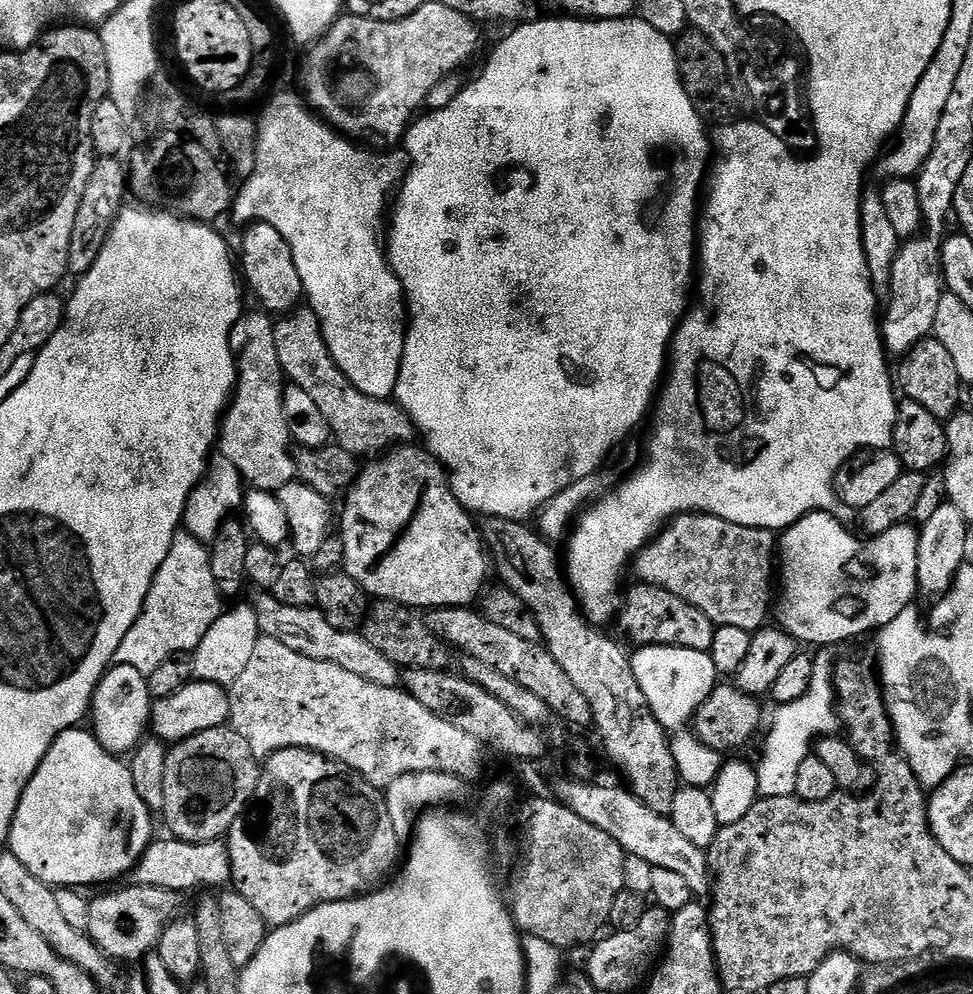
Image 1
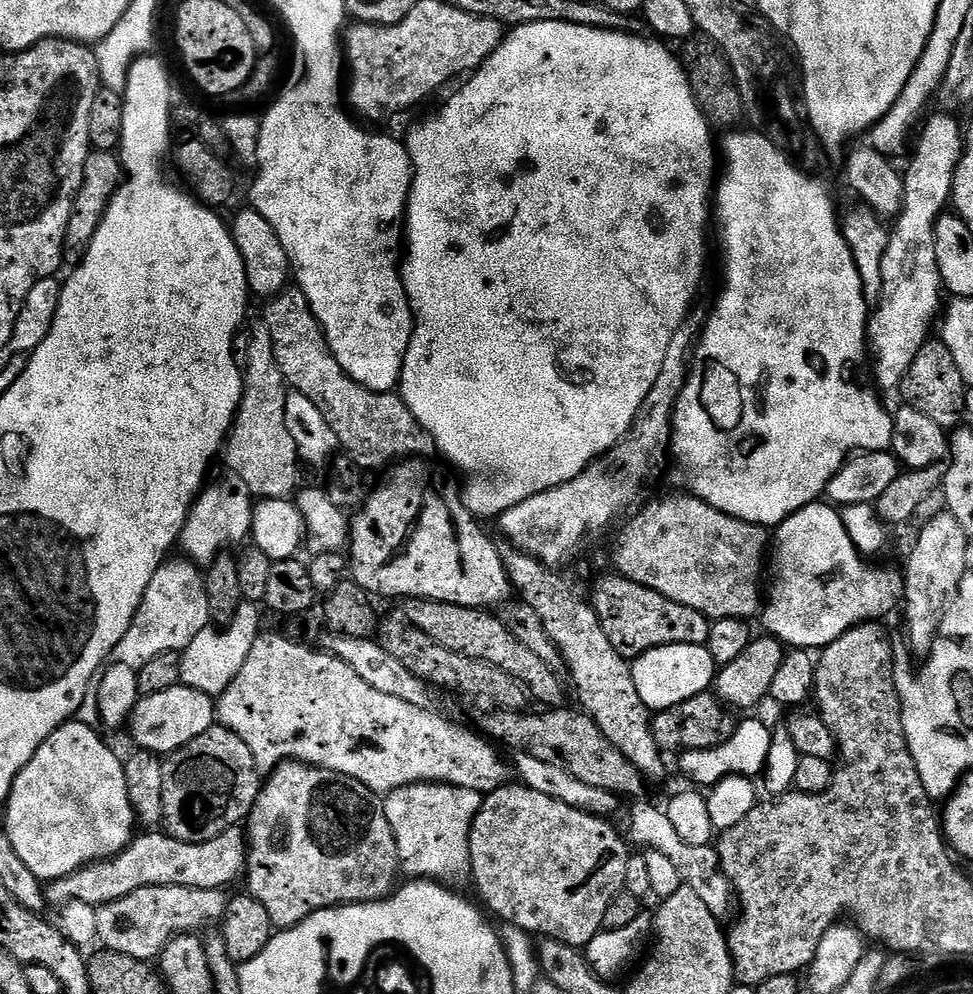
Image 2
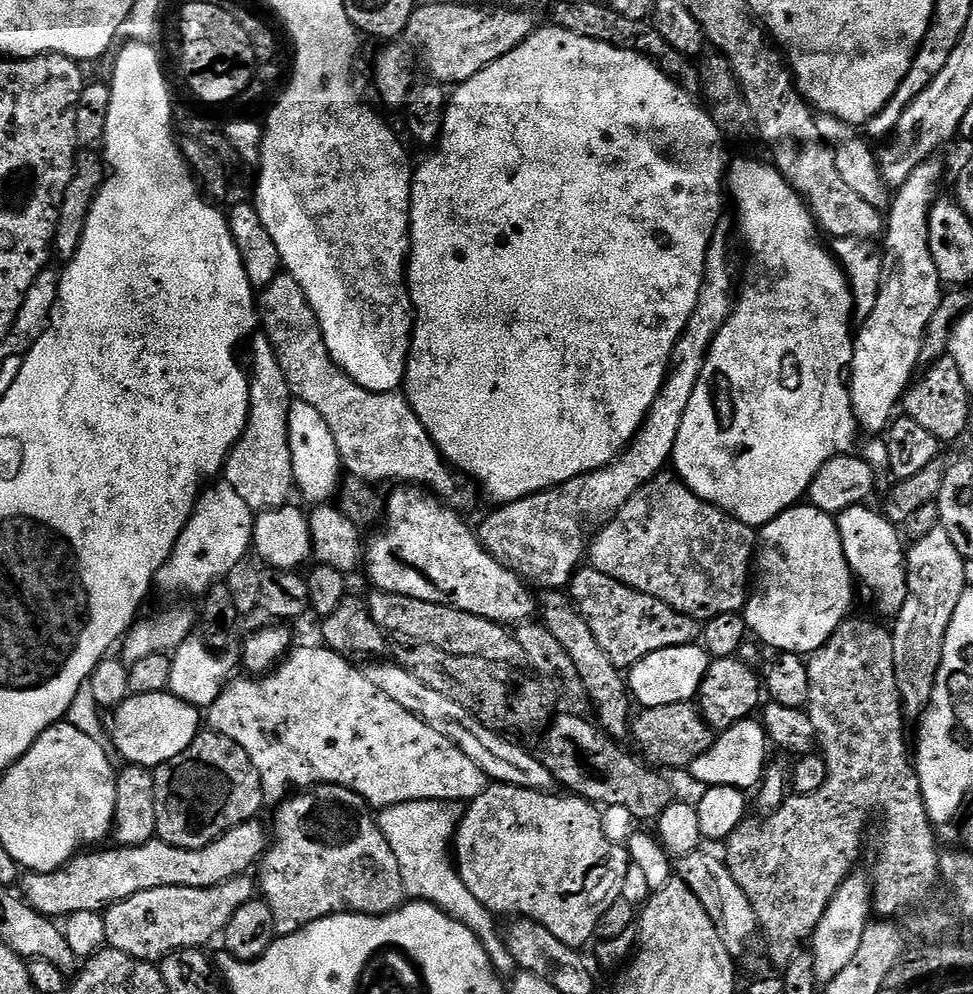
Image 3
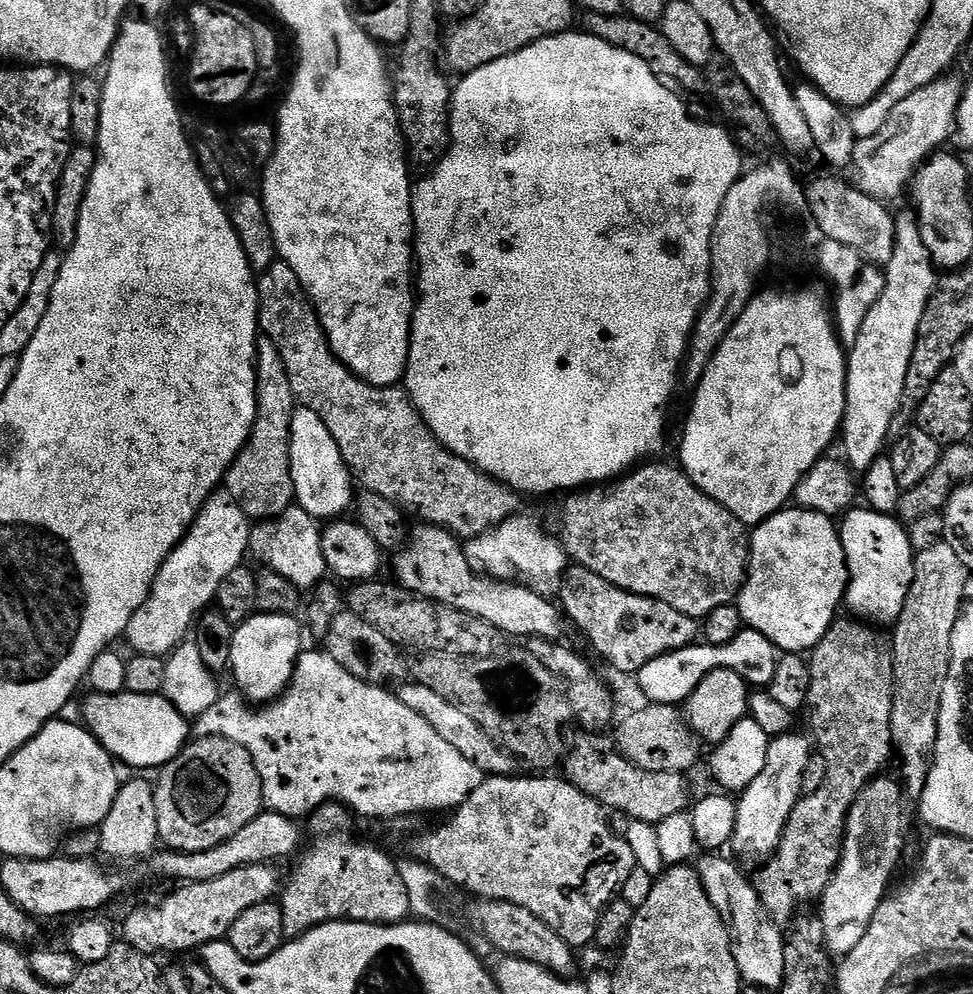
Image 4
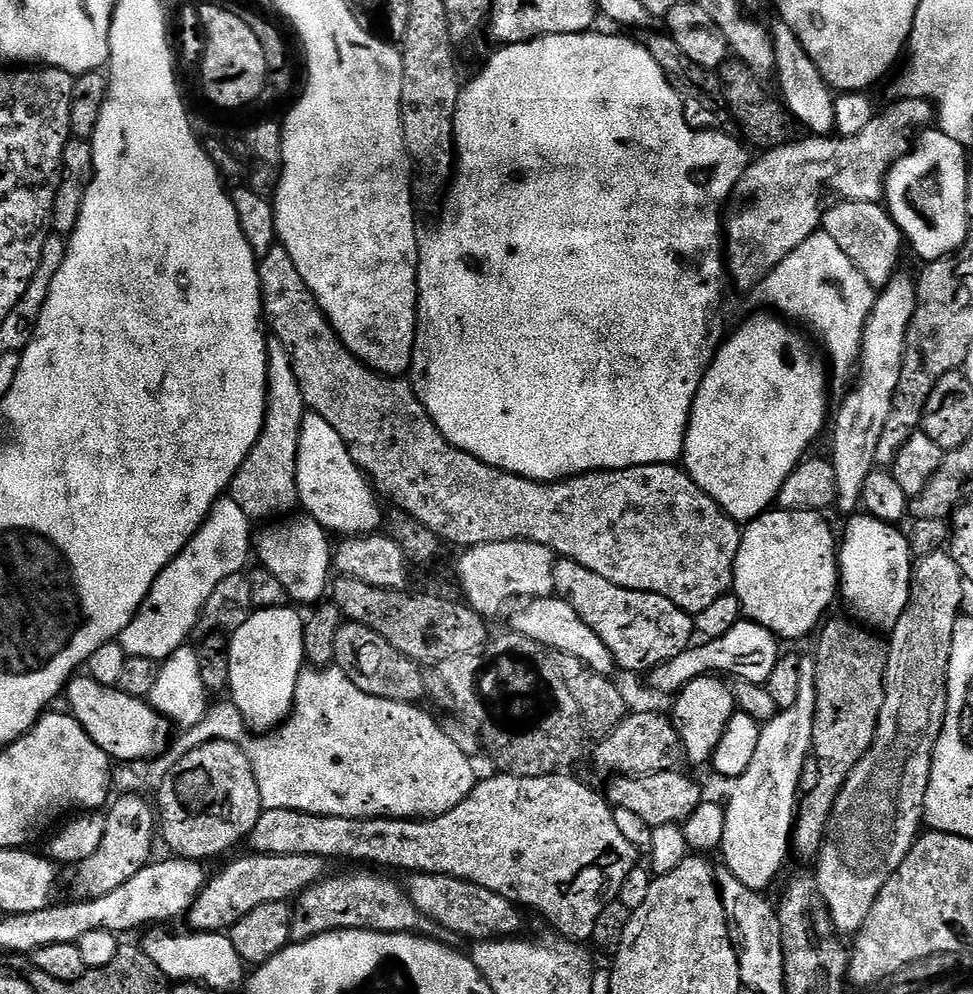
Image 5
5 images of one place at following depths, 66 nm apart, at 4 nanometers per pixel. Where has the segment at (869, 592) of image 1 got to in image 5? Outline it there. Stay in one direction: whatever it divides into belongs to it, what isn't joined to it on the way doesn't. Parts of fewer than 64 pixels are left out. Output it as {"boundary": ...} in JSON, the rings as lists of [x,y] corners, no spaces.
{"boundary":[[[769,510],[743,529],[734,595],[740,599],[741,613],[747,619],[770,629],[781,641],[800,640],[815,633],[829,615],[828,607],[838,600],[838,536],[824,518],[818,512]]]}

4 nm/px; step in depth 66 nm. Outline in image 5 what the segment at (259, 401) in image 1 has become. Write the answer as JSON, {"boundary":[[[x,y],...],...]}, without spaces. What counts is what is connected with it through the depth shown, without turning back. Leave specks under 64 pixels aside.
{"boundary":[[[269,335],[268,409],[264,415],[262,434],[254,450],[250,450],[246,462],[242,462],[238,474],[234,474],[230,489],[230,498],[238,502],[238,506],[242,506],[242,514],[246,514],[249,520],[272,522],[297,511],[295,508],[298,508],[300,495],[296,481],[296,463],[305,413],[302,386],[298,386],[298,378],[294,378],[290,354],[286,354],[286,346],[282,346],[279,338]]]}

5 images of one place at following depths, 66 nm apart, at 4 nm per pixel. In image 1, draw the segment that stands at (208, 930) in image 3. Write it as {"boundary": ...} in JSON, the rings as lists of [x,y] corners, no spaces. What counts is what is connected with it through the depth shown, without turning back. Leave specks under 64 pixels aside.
{"boundary":[[[133,883],[132,888],[120,888],[117,892],[108,892],[105,896],[92,896],[88,901],[90,906],[90,922],[88,923],[87,934],[90,939],[97,946],[99,946],[103,951],[105,956],[111,958],[113,961],[119,962],[119,960],[137,960],[137,962],[143,961],[145,957],[149,955],[155,949],[155,946],[158,941],[162,938],[164,933],[164,928],[166,925],[172,923],[173,920],[177,919],[178,912],[176,912],[176,907],[179,906],[181,897],[175,892],[170,890],[162,890],[161,888],[155,888],[154,886],[142,886],[141,884]]]}

